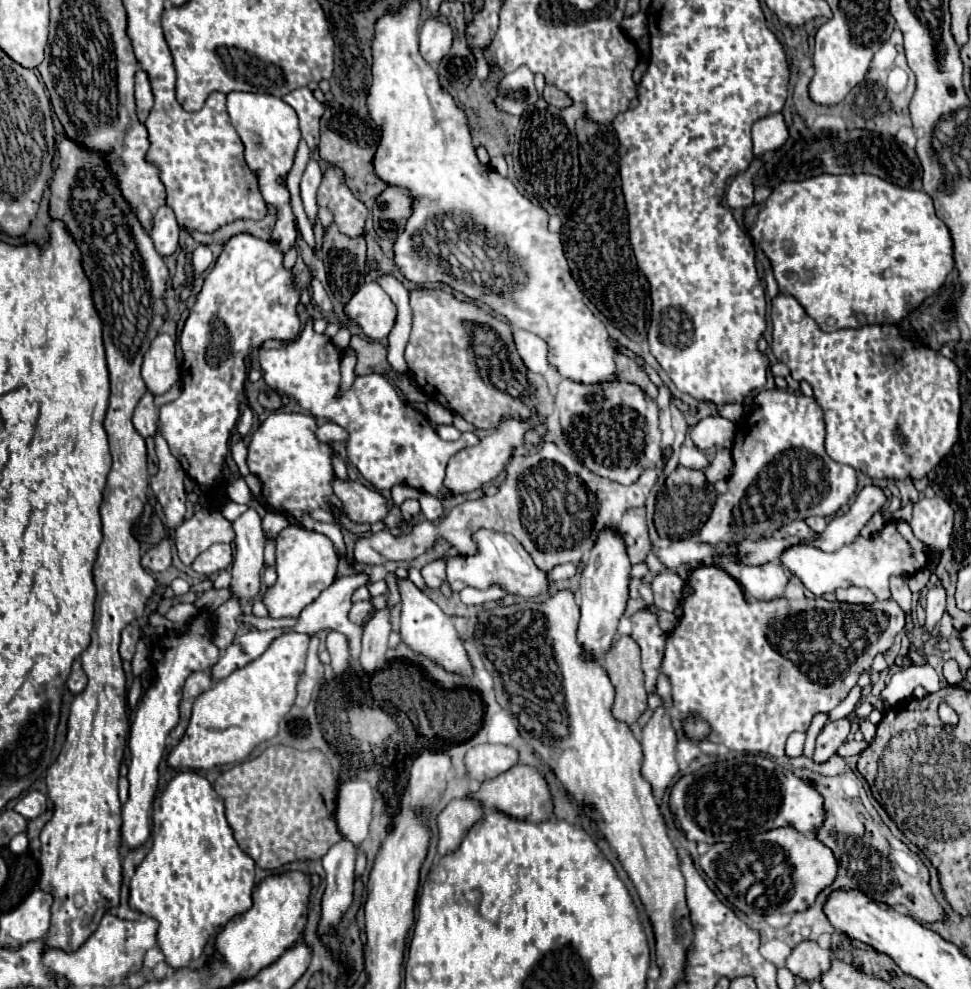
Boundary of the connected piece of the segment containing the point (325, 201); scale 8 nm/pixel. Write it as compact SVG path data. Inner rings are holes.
M327 168L323 174L323 182L317 190L317 204L327 206L339 230L347 236L359 236L365 228L367 208L361 200L357 200L351 190L343 184L343 174L337 168Z

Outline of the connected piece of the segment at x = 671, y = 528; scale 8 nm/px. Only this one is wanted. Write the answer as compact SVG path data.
M677 468L677 472L671 472L665 482L665 492L667 498L657 498L657 508L655 508L655 528L661 538L669 540L681 540L681 538L691 538L697 534L697 530L707 522L713 502L715 502L715 490L711 484L707 484L703 472L699 470L687 470L687 468Z

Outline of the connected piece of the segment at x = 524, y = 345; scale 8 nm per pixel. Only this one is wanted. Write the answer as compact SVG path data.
M513 330L513 340L525 366L537 374L545 374L549 368L547 342L527 330Z

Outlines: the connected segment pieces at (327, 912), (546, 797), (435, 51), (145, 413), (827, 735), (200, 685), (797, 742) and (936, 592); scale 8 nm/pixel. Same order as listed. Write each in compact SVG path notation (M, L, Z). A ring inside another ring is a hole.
M341 838L323 856L327 888L321 904L323 914L321 914L319 934L325 934L329 928L333 928L353 900L353 878L355 878L353 872L355 872L357 852L359 848L353 842L349 842L347 838Z
M517 764L505 774L497 776L495 780L483 782L481 788L471 796L481 800L485 810L501 810L519 820L525 820L529 816L529 822L545 822L553 816L553 800L551 800L549 782L535 766L527 766L527 764Z
M429 18L423 24L421 36L419 36L421 56L429 64L439 62L449 52L451 40L453 40L453 30L451 30L449 22L447 20L441 20L441 18Z
M147 390L143 394L143 398L139 400L135 414L133 414L133 426L135 430L147 438L147 436L155 436L155 422L157 422L157 414L159 410L153 404L153 394Z
M839 718L829 722L821 734L817 736L817 748L813 754L815 762L825 762L831 754L837 752L837 748L847 740L847 734L851 732L853 720L851 718Z
M195 672L187 678L185 688L183 688L183 700L181 700L181 720L169 734L173 740L179 740L185 734L185 728L187 728L189 718L191 718L191 706L193 706L195 698L199 694L203 694L205 690L209 690L211 686L213 686L213 680L209 678L209 672Z
M793 732L789 738L787 738L787 746L785 746L785 754L795 758L803 752L803 744L805 744L805 732Z
M941 584L929 588L927 600L925 600L925 610L927 610L925 626L927 626L927 630L933 630L937 626L937 622L941 620L941 616L945 612L945 606L947 606L947 592L945 592L945 588Z

